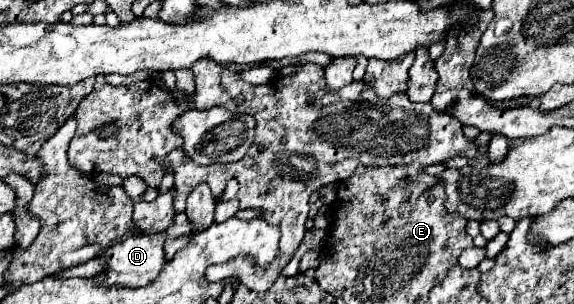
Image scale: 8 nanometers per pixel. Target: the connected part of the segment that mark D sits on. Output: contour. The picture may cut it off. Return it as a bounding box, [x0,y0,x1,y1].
[101,233,165,287]

